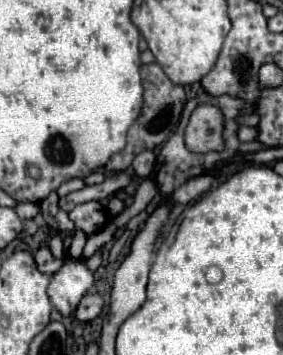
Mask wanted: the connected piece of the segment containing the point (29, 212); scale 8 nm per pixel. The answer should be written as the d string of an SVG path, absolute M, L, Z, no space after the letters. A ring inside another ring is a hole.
M20 202L16 208L16 214L22 218L22 220L32 220L36 214L40 214L40 206L38 204L32 204L32 202Z

